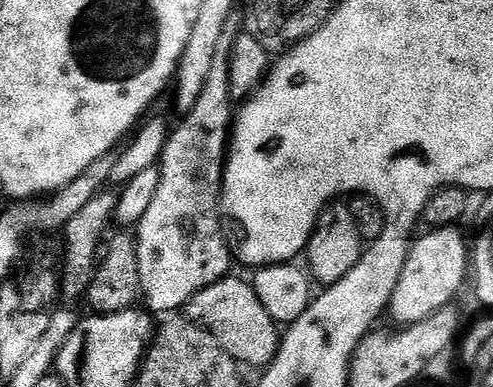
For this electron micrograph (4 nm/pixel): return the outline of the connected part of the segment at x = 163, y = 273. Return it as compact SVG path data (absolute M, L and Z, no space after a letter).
M221 52L214 56L214 65L210 67L210 76L206 76L206 88L202 88L198 104L194 104L194 108L190 108L190 112L179 120L181 122L168 135L158 163L160 179L158 190L154 192L154 200L150 200L146 216L142 216L140 223L134 227L140 277L139 297L153 315L164 314L160 316L179 311L176 310L179 306L180 309L187 307L188 301L198 292L202 292L202 288L221 282L229 273L228 246L224 243L223 232L220 231L226 147L230 142L234 121L234 99L230 96L227 53Z

